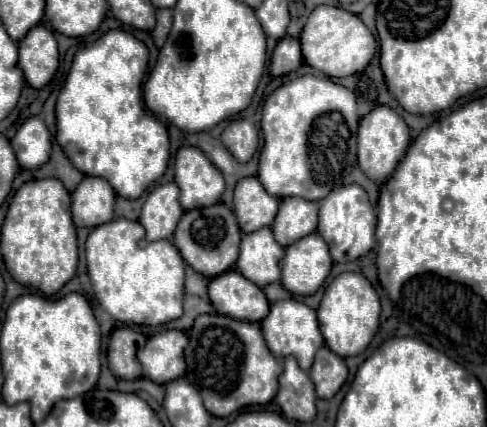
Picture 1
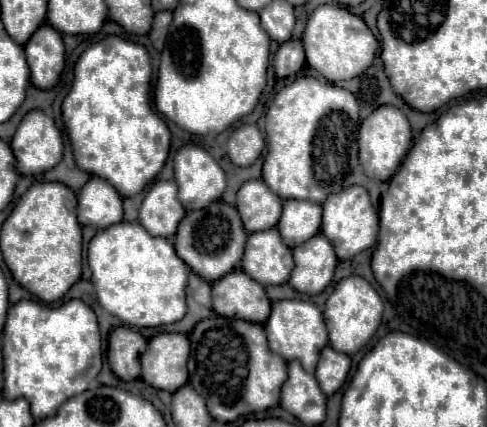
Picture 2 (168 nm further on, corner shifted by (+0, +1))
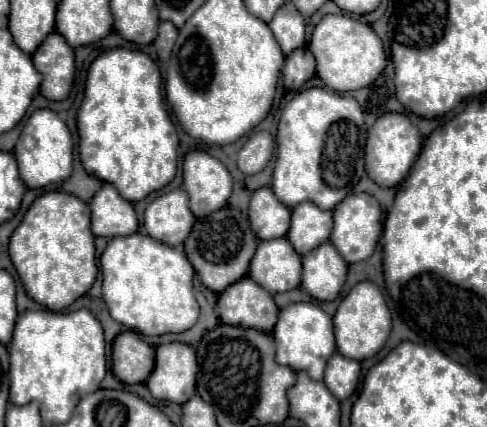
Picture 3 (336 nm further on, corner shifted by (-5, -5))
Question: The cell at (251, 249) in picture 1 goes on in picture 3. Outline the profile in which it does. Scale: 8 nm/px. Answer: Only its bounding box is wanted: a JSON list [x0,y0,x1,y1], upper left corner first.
[248,237,300,293]

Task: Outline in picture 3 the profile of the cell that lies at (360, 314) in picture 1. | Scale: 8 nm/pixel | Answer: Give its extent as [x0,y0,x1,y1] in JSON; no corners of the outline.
[334,281,392,361]

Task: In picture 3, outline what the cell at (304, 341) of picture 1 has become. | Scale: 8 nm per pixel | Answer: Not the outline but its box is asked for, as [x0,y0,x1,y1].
[274,303,336,381]

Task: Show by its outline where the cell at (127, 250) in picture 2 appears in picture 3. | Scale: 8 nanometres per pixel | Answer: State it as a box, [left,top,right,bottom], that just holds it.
[100,233,198,335]

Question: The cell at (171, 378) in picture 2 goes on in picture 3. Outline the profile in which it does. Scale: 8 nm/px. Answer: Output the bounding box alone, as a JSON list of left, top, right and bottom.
[148,343,198,403]

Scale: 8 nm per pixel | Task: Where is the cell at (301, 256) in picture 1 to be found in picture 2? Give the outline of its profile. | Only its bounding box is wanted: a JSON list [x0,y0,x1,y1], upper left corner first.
[289,233,339,295]

